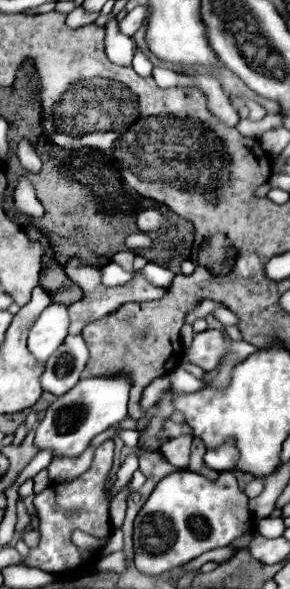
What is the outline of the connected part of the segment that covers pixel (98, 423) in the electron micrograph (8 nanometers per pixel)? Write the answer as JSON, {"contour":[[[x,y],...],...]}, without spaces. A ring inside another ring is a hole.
{"contour":[[[126,375],[112,377],[112,379],[84,379],[78,381],[66,395],[58,397],[44,413],[44,419],[34,431],[34,445],[38,451],[48,449],[54,457],[78,457],[82,455],[90,441],[106,431],[108,427],[116,425],[126,417],[128,405],[128,389],[130,381]]]}

